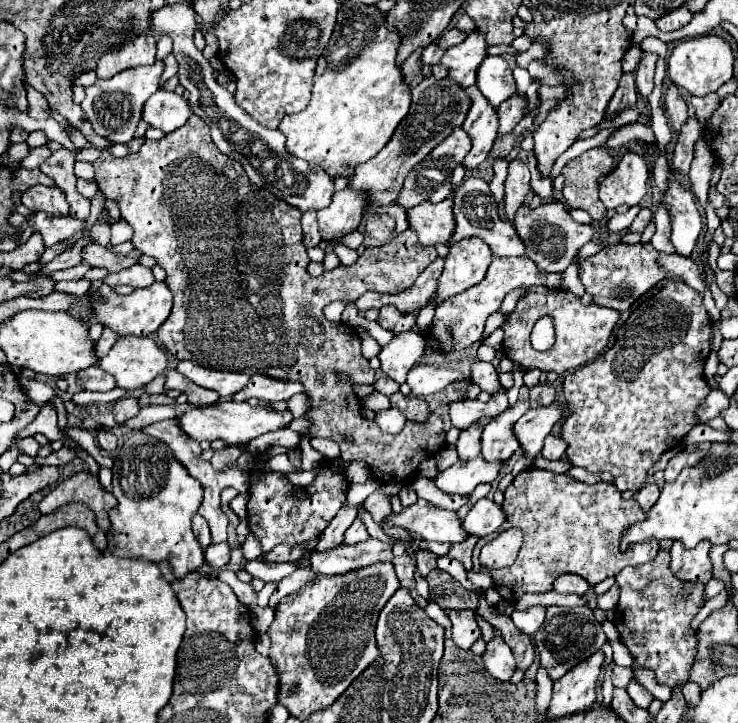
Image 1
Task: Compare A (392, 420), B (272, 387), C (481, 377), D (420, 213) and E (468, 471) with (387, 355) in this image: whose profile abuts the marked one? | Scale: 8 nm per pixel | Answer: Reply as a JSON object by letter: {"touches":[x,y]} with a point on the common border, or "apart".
{"A":"apart","B":"apart","C":"apart","D":"apart","E":"apart"}

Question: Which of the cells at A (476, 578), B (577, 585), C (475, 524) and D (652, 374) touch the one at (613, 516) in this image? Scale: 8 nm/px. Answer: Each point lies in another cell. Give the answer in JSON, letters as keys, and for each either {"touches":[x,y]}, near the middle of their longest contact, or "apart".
{"A":{"touches":[491,578]},"B":{"touches":[573,573]},"C":{"touches":[504,519]},"D":{"touches":[616,487]}}

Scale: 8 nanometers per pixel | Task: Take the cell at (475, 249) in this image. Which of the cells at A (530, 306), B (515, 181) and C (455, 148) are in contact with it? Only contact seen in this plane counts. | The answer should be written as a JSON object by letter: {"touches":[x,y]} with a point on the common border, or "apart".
{"A":"apart","B":"apart","C":"apart"}

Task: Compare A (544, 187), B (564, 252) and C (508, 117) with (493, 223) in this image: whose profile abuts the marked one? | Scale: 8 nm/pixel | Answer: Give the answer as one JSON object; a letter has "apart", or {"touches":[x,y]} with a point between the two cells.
{"A":"apart","B":{"touches":[519,237]},"C":"apart"}

